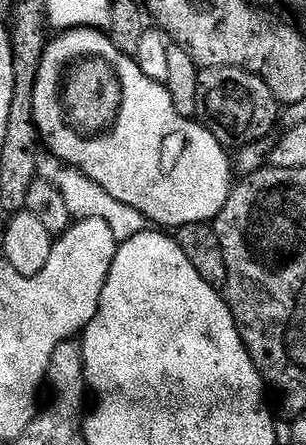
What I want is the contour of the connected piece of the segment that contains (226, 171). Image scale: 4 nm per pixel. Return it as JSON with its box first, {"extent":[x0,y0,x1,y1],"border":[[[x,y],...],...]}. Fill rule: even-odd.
{"extent":[32,27,233,229],"border":[[[77,27],[64,30],[63,33],[64,35],[57,37],[55,35],[44,49],[44,56],[41,57],[40,69],[36,77],[36,87],[33,89],[32,117],[42,146],[44,148],[47,146],[46,150],[56,159],[61,160],[64,165],[75,168],[76,171],[80,171],[97,185],[101,185],[101,189],[105,189],[105,193],[109,193],[109,197],[117,197],[117,201],[137,209],[137,213],[141,213],[147,218],[148,224],[154,225],[156,228],[178,229],[185,225],[211,223],[215,220],[221,213],[233,186],[233,178],[231,179],[233,163],[229,158],[228,148],[222,147],[217,141],[217,137],[213,137],[213,133],[203,126],[202,122],[181,117],[181,113],[177,113],[177,109],[173,105],[173,97],[167,92],[166,86],[145,77],[145,73],[141,73],[134,58],[123,53],[121,49],[117,49],[107,33],[93,27]]]}

